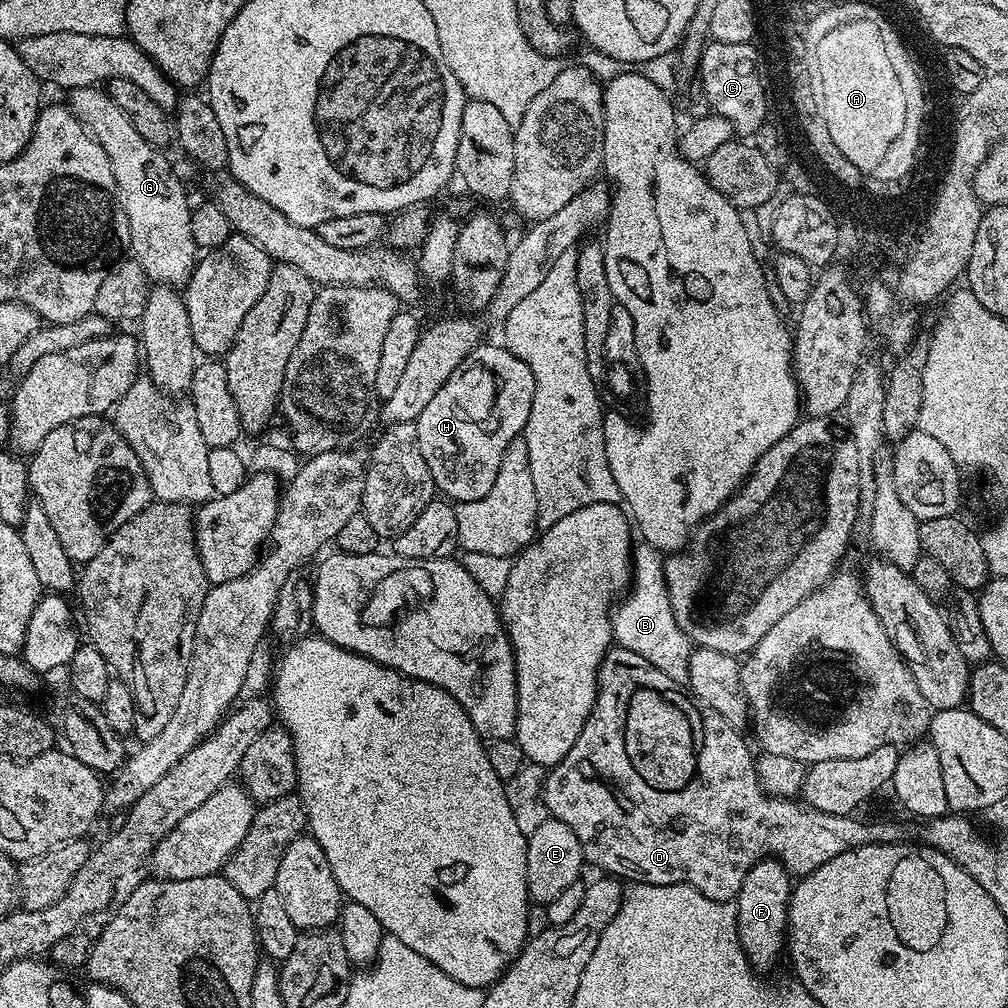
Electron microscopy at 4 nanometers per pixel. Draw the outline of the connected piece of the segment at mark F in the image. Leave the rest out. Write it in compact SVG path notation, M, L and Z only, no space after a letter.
M769 858L759 860L750 870L750 874L746 874L746 882L742 882L740 893L735 898L736 925L740 941L744 947L744 953L748 955L749 962L757 970L763 970L771 960L778 959L785 951L788 930L788 897L791 896L793 887L793 877L788 875L788 871L781 866L779 860Z

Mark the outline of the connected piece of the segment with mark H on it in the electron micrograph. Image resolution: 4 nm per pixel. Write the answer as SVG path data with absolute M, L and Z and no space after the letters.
M488 343L477 344L414 422L418 430L418 450L422 450L422 458L426 458L437 493L452 502L474 502L490 494L490 486L494 486L494 478L498 478L498 466L502 466L502 454L506 454L506 446L523 433L534 402L534 374L530 374L530 366L510 349L499 343Z

